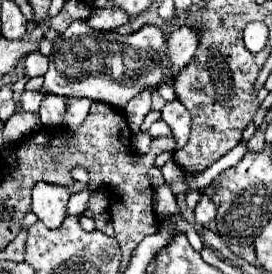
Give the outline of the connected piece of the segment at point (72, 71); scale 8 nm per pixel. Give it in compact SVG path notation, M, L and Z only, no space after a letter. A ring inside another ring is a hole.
M74 20L62 38L52 46L50 68L44 76L42 89L24 90L20 96L20 106L26 112L39 112L42 90L50 90L58 96L90 98L94 102L106 102L114 108L124 108L144 88L156 90L166 80L166 64L170 64L170 60L166 60L166 34L158 26L146 24L132 34L96 30L90 30L88 34L88 24L84 20ZM78 32L86 34L78 36ZM114 58L118 58L120 64L116 64Z

